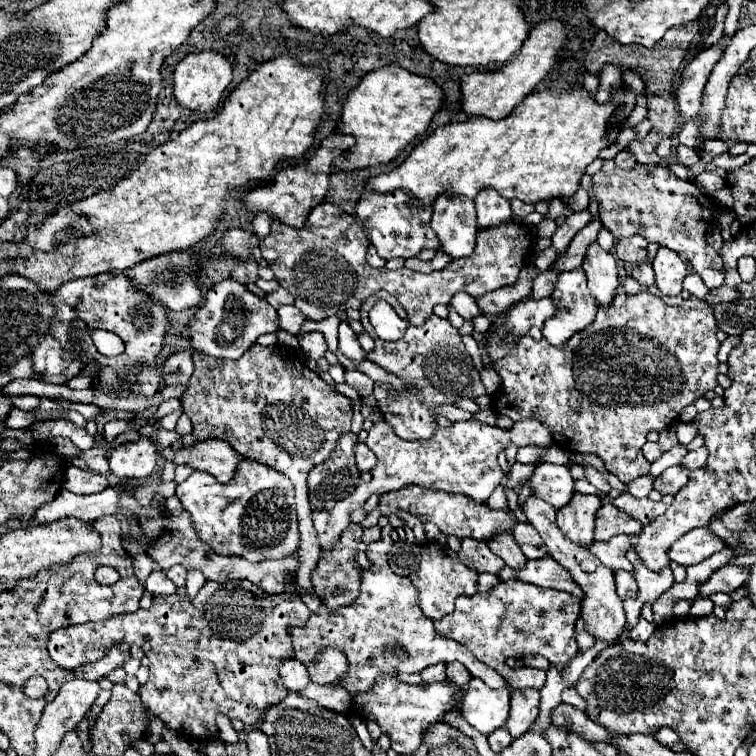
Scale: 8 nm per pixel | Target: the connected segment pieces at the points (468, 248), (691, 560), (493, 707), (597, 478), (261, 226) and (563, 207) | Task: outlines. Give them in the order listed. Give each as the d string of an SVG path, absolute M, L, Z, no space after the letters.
M438 196L434 202L432 230L436 232L442 254L450 258L466 258L476 248L476 210L474 200L464 196Z
M696 528L684 534L682 538L678 538L670 546L668 558L682 566L692 566L720 552L722 548L724 548L724 542L716 534L712 534L708 528Z
M472 678L462 698L462 716L480 734L488 736L504 726L510 710L510 690L490 688L480 678Z
M586 466L586 480L590 482L590 484L594 484L600 492L610 492L610 484L602 478L602 474L596 470L596 468L592 468L592 466Z
M260 212L254 216L252 220L252 226L254 226L254 232L260 234L260 238L264 238L268 232L270 232L270 224L272 224L272 216L268 212Z
M556 197L549 201L549 212L545 217L555 220L562 216L568 217L573 213L574 211L563 202L561 197Z

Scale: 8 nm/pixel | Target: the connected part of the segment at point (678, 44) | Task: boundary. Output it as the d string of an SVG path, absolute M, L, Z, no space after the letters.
M700 20L698 22L690 22L690 24L684 24L684 26L676 26L672 30L668 30L668 34L652 48L644 48L644 46L620 46L620 42L614 42L614 38L608 38L608 34L604 32L598 32L598 36L594 38L592 42L592 48L590 52L586 54L586 70L592 72L594 76L600 78L600 70L606 66L606 64L612 64L616 66L618 70L626 72L626 70L634 70L642 76L644 84L646 84L646 100L648 100L648 120L652 122L652 130L650 134L646 136L646 140L640 140L640 142L632 142L628 146L630 154L640 162L640 164L662 164L662 158L656 154L656 146L662 138L666 136L674 136L678 132L678 126L676 124L676 118L678 118L678 112L674 110L674 70L678 70L680 66L680 60L676 62L674 58L684 58L688 54L688 48L690 44L694 42L694 38L700 34Z

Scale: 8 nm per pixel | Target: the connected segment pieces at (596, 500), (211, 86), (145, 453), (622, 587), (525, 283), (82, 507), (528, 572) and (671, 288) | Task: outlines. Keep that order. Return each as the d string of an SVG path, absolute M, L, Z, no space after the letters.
M574 494L572 502L558 510L556 522L560 532L578 546L592 546L594 542L594 516L600 508L600 496Z
M210 50L198 52L198 54L188 54L178 62L178 66L174 70L174 98L178 100L178 104L182 104L186 108L210 112L220 104L224 90L232 82L232 72L234 72L232 64L222 54L216 54Z
M142 436L136 444L124 444L112 450L110 470L116 478L148 478L156 466L158 450L150 438Z
M618 570L618 572L614 572L614 580L616 580L616 592L620 594L620 598L636 596L638 586L636 586L636 580L634 580L634 576L630 572Z
M534 264L524 266L522 272L520 272L520 280L516 284L498 288L496 292L488 292L488 294L476 298L478 306L490 316L498 316L498 314L506 312L512 304L530 298L530 294L532 294L532 278L536 278L538 272L540 270L536 270Z
M108 486L106 490L90 496L78 496L68 490L60 490L54 502L38 508L34 518L36 518L36 524L46 524L66 516L76 516L84 522L90 522L100 518L100 514L122 514L120 502L118 502L122 492L124 488L118 488L118 486Z
M548 556L542 560L528 560L526 568L522 568L522 570L512 570L510 566L504 566L498 576L500 576L500 580L520 578L520 580L536 584L536 586L564 590L564 592L576 594L580 600L584 600L584 594L580 594L580 586L576 586L576 582L572 582L572 576L566 574L566 570L558 562L552 562L552 558L548 558Z
M660 248L652 268L656 272L656 286L666 296L678 296L682 292L682 280L688 274L682 258L668 248Z

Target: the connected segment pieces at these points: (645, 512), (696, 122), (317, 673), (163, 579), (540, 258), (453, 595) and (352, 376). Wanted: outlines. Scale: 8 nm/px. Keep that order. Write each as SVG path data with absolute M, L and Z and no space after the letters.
M628 492L620 494L618 498L614 498L612 504L614 504L616 508L624 510L626 514L630 514L632 518L640 520L642 524L652 522L654 518L658 518L658 516L664 514L664 510L666 510L666 506L664 506L662 502L652 502L652 500L648 500L648 498L634 498L634 496L628 494Z
M697 116L692 120L692 122L686 122L682 126L682 130L680 130L680 134L678 134L678 140L680 140L680 144L686 144L686 146L692 146L693 149L699 150L698 148L698 128L700 128L700 124L702 120Z
M326 648L320 658L308 668L312 682L334 684L346 672L346 656L338 648Z
M152 572L146 580L146 590L152 596L160 596L160 594L172 594L176 592L176 584L164 574L164 572Z
M550 246L550 248L542 250L542 252L538 252L534 264L536 264L540 270L550 270L550 266L552 266L554 260L556 260L556 250Z
M426 542L422 546L422 560L420 560L420 570L410 576L412 584L418 588L418 598L420 598L420 610L428 618L442 618L446 614L452 614L454 602L460 596L472 596L477 593L477 579L479 574L474 570L468 570L462 562L458 562L458 554L450 550L448 544L440 542Z
M346 370L346 384L350 384L360 396L370 396L372 394L372 380L356 370Z

